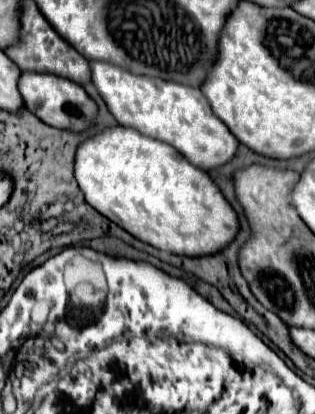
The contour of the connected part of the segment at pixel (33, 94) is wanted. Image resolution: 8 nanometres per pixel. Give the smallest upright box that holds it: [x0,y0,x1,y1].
[18,71,96,131]

